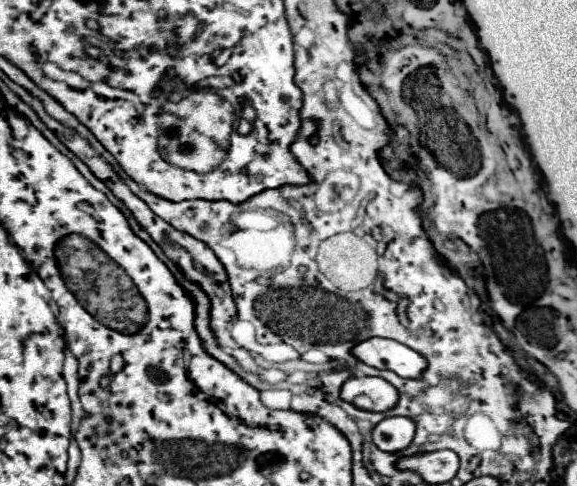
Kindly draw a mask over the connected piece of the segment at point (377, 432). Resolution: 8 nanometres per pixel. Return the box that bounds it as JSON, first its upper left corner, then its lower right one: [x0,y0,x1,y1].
[372,416,414,452]

